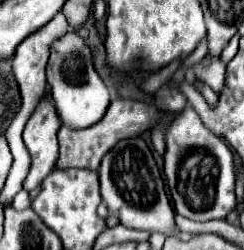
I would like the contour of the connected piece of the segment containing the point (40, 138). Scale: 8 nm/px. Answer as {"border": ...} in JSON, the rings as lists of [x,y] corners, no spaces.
{"border":[[[41,101],[25,125],[23,141],[31,155],[31,169],[23,181],[23,189],[31,191],[41,185],[41,181],[55,169],[59,159],[57,129],[61,127],[59,117],[55,115],[53,103]]]}

